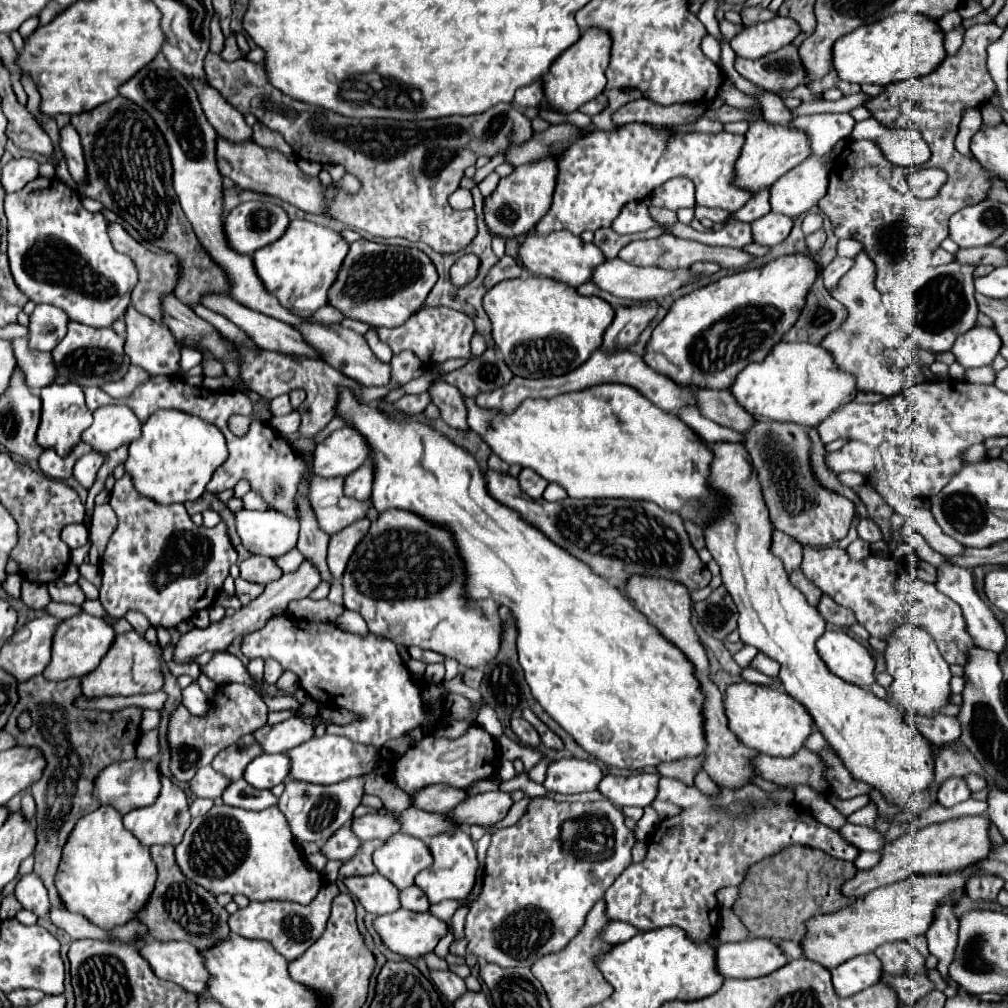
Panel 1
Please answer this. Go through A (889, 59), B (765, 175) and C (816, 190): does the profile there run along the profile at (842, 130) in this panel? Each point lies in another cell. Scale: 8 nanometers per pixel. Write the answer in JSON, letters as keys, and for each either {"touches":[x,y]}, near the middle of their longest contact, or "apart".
{"A":"apart","B":{"touches":[805,133]},"C":{"touches":[831,148]}}

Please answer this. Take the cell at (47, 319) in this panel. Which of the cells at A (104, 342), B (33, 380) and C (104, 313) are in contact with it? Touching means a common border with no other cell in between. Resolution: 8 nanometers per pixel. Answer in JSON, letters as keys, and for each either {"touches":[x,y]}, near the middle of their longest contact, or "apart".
{"A":{"touches":[63,337]},"B":{"touches":[33,348]},"C":{"touches":[58,308]}}

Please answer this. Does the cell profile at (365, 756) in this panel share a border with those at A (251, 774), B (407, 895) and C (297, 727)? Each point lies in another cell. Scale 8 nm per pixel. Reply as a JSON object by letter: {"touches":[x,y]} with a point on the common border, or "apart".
{"A":{"touches":[290,764]},"B":"apart","C":{"touches":[300,743]}}

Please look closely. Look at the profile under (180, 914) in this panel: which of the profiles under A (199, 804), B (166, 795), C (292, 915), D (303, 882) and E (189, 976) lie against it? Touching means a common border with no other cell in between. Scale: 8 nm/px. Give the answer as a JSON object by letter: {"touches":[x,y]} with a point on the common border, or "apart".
{"A":"apart","B":{"touches":[162,843]},"C":{"touches":[228,925]},"D":{"touches":[187,877]},"E":{"touches":[175,940]}}

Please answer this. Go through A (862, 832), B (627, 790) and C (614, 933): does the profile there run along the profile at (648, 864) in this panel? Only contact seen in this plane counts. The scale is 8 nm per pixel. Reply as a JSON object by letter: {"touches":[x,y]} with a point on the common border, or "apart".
{"A":{"touches":[846,841]},"B":{"touches":[657,788]},"C":{"touches":[628,922]}}

